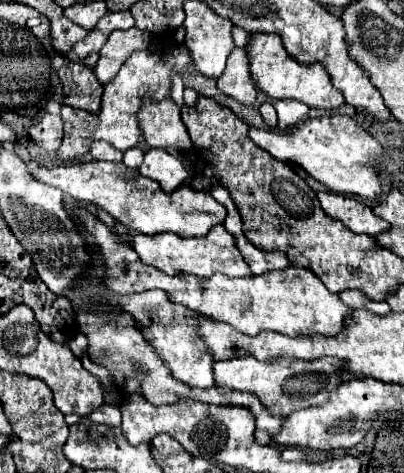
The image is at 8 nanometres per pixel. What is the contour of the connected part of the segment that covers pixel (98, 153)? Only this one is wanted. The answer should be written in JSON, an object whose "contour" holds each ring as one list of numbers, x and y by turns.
{"contour":[[93,141,91,149,89,149,89,155,93,159,101,159,101,161,111,161,111,163,121,163,123,159,123,153,113,149,107,141]]}

